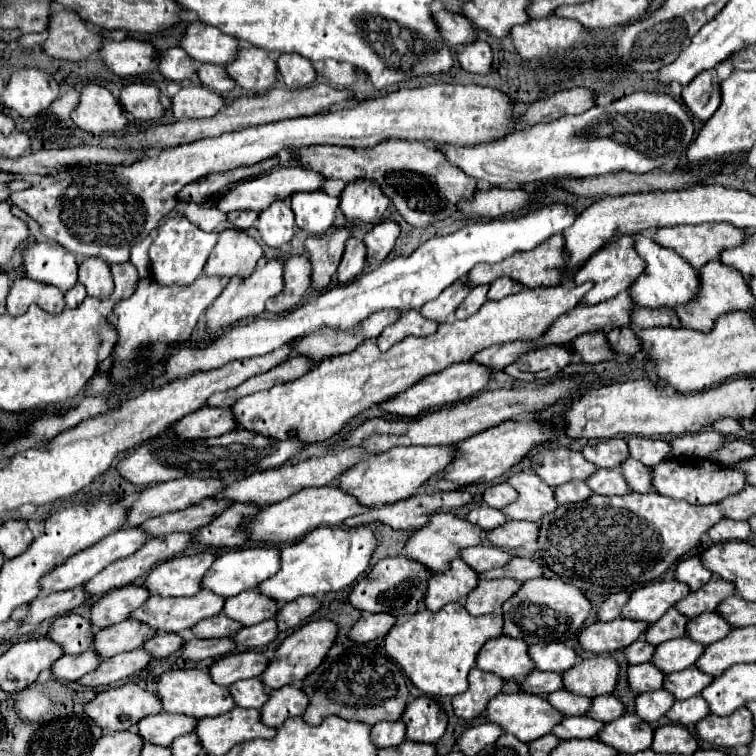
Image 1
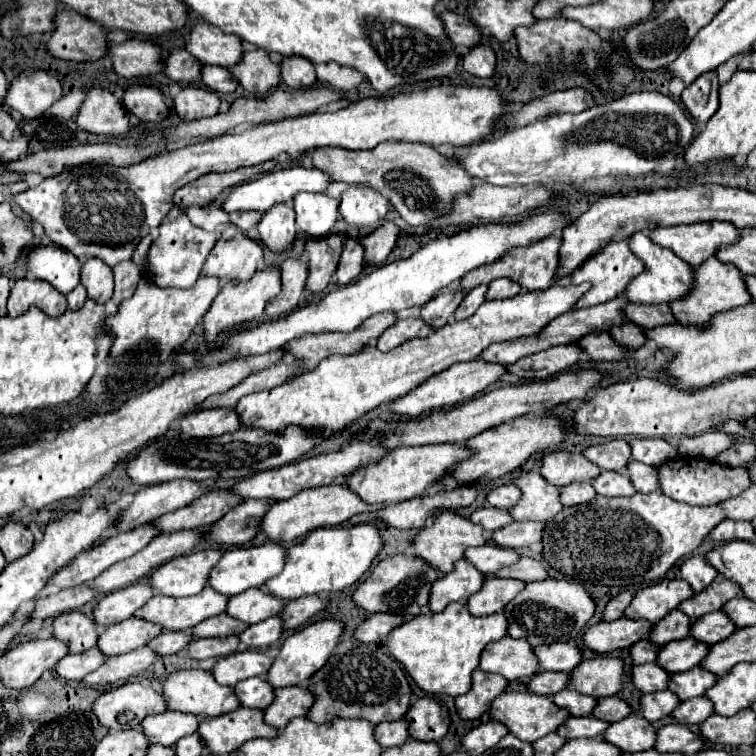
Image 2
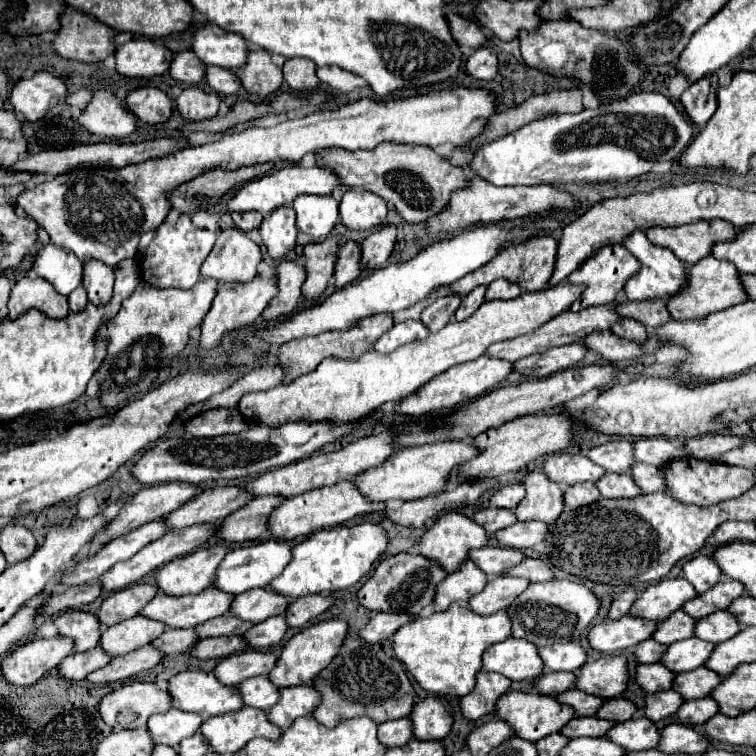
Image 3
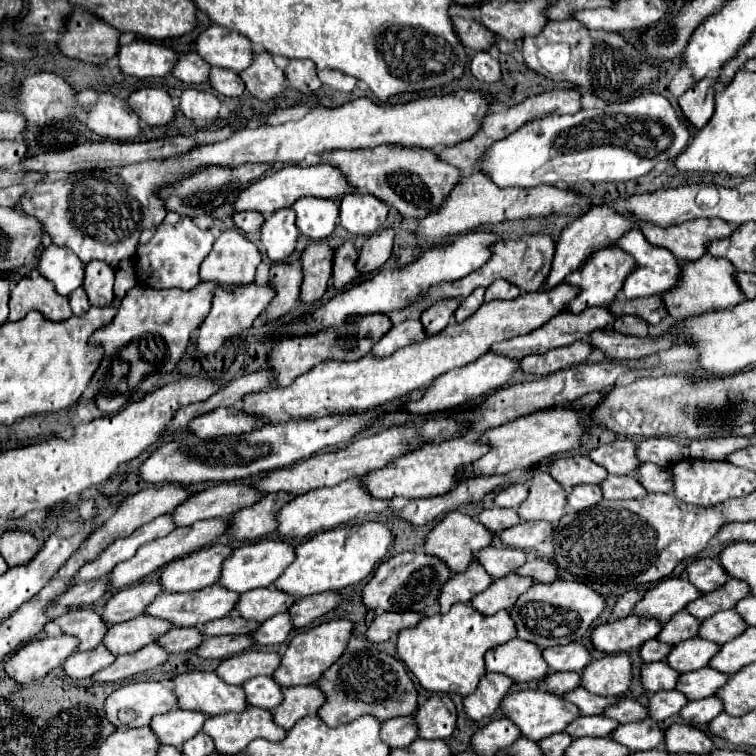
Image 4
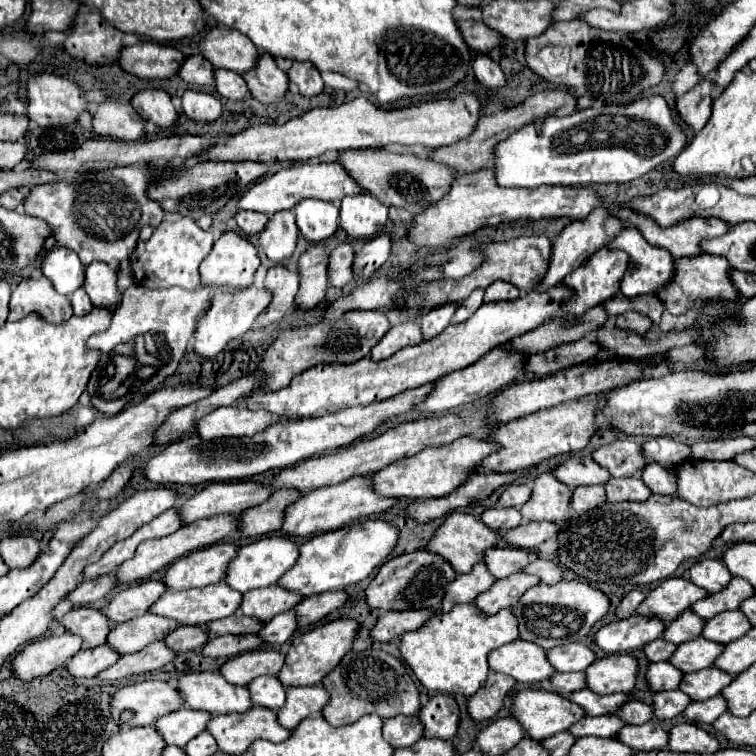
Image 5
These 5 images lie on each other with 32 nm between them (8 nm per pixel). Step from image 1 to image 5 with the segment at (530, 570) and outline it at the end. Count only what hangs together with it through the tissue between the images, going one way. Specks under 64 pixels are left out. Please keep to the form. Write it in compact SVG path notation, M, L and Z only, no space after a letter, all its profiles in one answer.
M536 558L534 562L530 562L522 572L538 576L540 582L544 582L544 584L556 584L562 578L562 570L554 562L542 560L542 558Z

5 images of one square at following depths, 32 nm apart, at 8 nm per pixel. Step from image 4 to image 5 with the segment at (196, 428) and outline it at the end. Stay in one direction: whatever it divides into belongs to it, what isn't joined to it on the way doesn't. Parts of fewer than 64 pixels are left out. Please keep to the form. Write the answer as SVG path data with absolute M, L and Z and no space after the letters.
M244 406L216 408L208 416L196 422L196 432L202 440L228 438L228 436L252 436L272 422L268 412L248 412Z

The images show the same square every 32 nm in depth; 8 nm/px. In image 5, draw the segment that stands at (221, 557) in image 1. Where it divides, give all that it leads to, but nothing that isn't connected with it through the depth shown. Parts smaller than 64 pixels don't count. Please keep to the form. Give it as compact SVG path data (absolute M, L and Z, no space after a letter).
M282 536L260 538L238 550L236 558L232 558L232 562L226 568L224 582L242 594L248 590L254 590L254 588L264 588L264 586L276 584L276 580L296 562L296 558L298 558L298 548L292 540L286 540Z

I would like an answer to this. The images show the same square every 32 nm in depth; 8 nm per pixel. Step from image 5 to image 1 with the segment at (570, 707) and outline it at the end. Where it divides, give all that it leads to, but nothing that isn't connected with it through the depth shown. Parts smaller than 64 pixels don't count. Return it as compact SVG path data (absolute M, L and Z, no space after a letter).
M516 692L494 696L486 706L486 720L528 744L548 734L552 724L562 720L562 714L556 712L542 696Z

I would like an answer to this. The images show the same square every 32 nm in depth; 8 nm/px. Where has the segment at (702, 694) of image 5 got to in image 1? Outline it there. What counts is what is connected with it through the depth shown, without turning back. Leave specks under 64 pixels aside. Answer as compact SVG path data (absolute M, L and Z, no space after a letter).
M686 668L664 676L664 690L668 690L676 700L686 700L696 696L712 682L712 676L700 672L698 668Z

